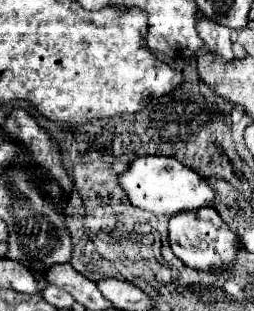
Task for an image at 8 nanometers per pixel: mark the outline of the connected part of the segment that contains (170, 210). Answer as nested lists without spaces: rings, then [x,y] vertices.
[[[148,155],[148,157],[138,157],[132,161],[130,171],[118,177],[122,189],[126,191],[128,199],[132,205],[146,209],[156,215],[176,215],[182,211],[196,211],[200,207],[214,205],[218,191],[212,187],[212,183],[202,177],[198,171],[182,165],[176,157],[158,157],[158,155]]]

